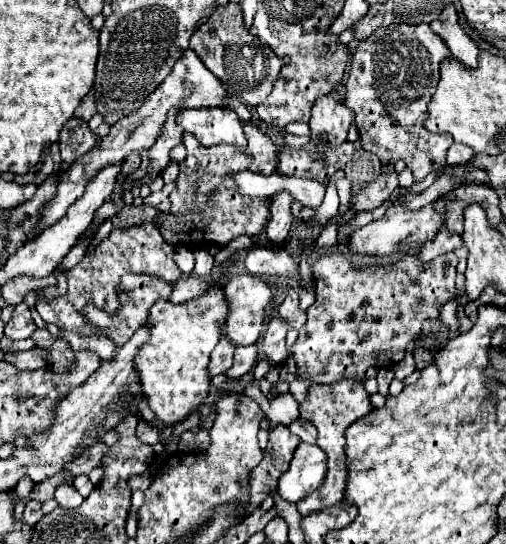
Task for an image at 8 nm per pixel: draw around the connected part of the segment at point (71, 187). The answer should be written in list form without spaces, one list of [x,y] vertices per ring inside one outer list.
[[[186,50],[182,54],[182,58],[174,64],[170,76],[144,100],[142,108],[136,110],[134,114],[130,114],[128,118],[122,118],[120,122],[116,122],[110,128],[110,134],[102,140],[100,146],[96,146],[92,152],[84,154],[82,158],[78,158],[76,162],[72,162],[72,166],[62,174],[62,180],[58,184],[58,194],[54,196],[54,200],[42,210],[42,220],[36,228],[36,234],[40,234],[44,228],[56,224],[68,210],[70,204],[74,204],[74,200],[80,198],[80,194],[84,194],[84,186],[104,168],[110,166],[112,162],[122,162],[130,150],[142,150],[152,146],[152,142],[156,142],[164,122],[166,122],[166,114],[170,108],[214,108],[214,106],[224,106],[224,96],[226,90],[222,86],[222,82],[200,62],[200,58],[196,58],[194,50]]]

